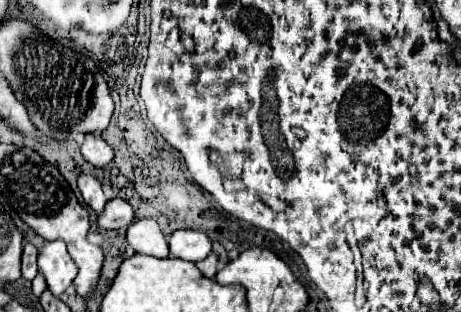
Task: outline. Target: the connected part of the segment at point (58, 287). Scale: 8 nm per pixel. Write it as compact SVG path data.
M52 240L44 244L38 256L38 268L54 296L60 296L78 274L78 266L70 258L64 240Z

